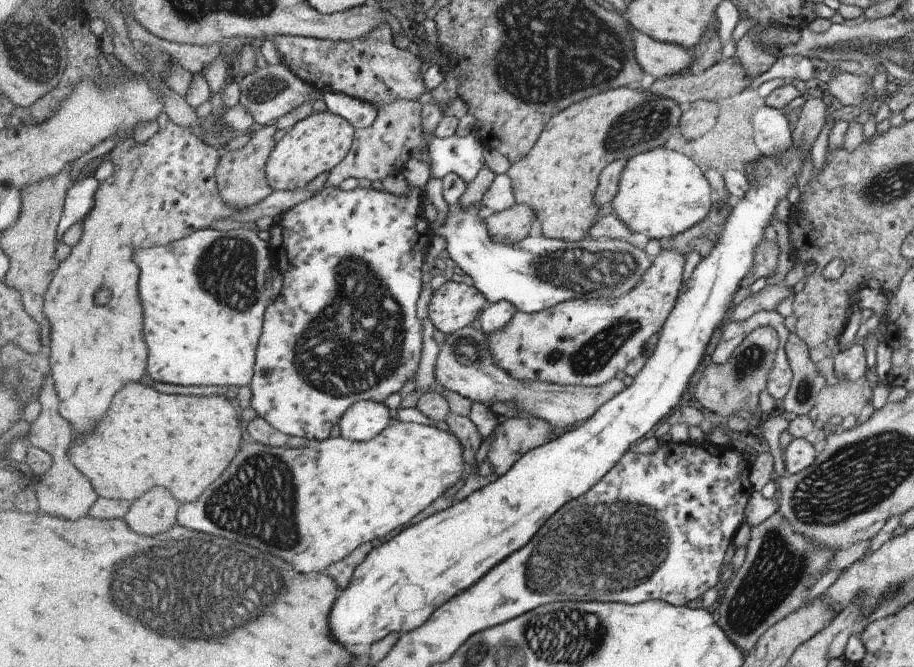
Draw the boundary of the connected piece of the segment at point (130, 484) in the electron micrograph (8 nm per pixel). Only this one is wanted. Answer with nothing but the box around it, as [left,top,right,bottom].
[68,382,244,502]

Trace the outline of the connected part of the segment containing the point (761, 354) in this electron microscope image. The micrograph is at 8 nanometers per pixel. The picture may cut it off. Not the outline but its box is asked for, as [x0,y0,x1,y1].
[694,327,777,421]

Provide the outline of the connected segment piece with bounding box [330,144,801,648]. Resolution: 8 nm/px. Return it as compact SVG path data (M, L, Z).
M792 144L792 147L777 160L760 154L753 162L755 186L748 185L747 194L743 199L733 199L735 204L728 213L715 248L707 258L697 264L692 276L686 281L686 292L676 301L671 316L668 316L664 329L659 334L652 355L635 376L633 384L615 395L581 426L558 436L542 447L529 451L510 471L507 471L505 476L498 477L494 483L475 491L440 513L409 525L392 539L387 539L384 544L374 548L369 558L354 572L350 586L341 590L330 614L330 632L339 644L347 644L347 648L355 648L361 644L371 646L373 642L379 642L385 636L389 636L389 632L404 634L423 626L448 600L473 587L499 563L529 544L560 508L587 494L620 462L631 446L650 436L671 411L685 403L688 397L685 391L689 386L689 380L703 362L707 344L715 334L715 326L723 318L731 294L739 289L743 278L751 271L755 250L761 244L763 226L769 224L777 200L785 197L787 186L796 181L801 164L801 152Z

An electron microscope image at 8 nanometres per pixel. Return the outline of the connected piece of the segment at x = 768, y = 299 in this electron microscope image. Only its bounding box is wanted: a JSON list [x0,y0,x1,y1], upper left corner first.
[729,282,792,322]

